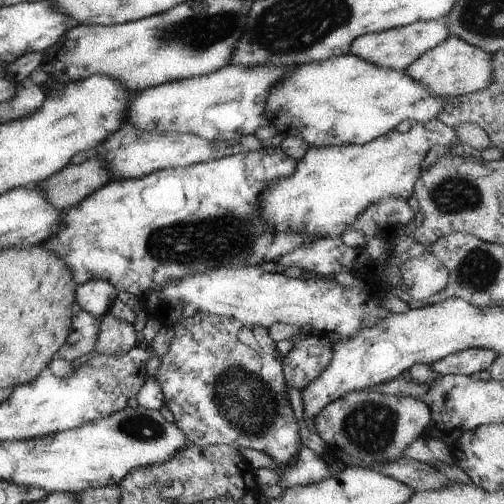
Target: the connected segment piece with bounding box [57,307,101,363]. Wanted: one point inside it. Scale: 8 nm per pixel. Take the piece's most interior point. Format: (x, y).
(81, 340)

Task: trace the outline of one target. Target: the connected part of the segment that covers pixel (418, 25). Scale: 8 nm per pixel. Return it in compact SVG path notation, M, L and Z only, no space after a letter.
M416 21L412 24L391 28L379 33L368 33L358 37L349 47L349 53L366 62L390 70L403 71L422 53L433 49L449 37L446 25L436 21Z

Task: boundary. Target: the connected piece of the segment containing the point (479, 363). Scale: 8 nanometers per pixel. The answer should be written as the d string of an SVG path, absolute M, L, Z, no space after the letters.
M471 348L455 352L434 361L430 366L438 375L465 374L470 376L474 372L490 368L495 358L493 350Z

